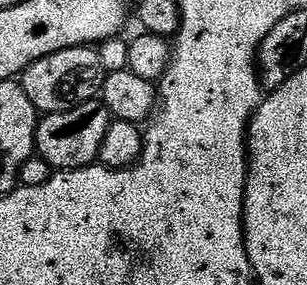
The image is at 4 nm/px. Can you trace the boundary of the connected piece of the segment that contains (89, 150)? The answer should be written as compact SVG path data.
M99 98L73 106L73 110L46 113L35 131L36 153L52 169L61 172L87 168L98 161L101 142L105 142L105 130L109 130L112 119L111 112Z

